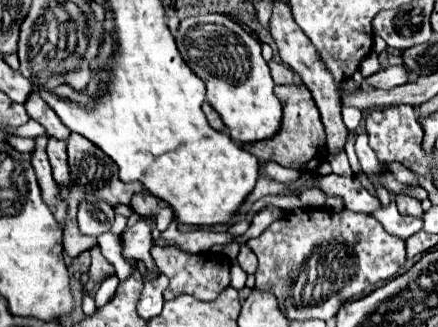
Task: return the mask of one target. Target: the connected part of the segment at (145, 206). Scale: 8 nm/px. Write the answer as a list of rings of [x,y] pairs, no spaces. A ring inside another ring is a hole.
[[[140,193],[140,195],[134,195],[130,207],[138,213],[138,215],[152,215],[158,211],[158,199],[152,197],[150,193]]]

